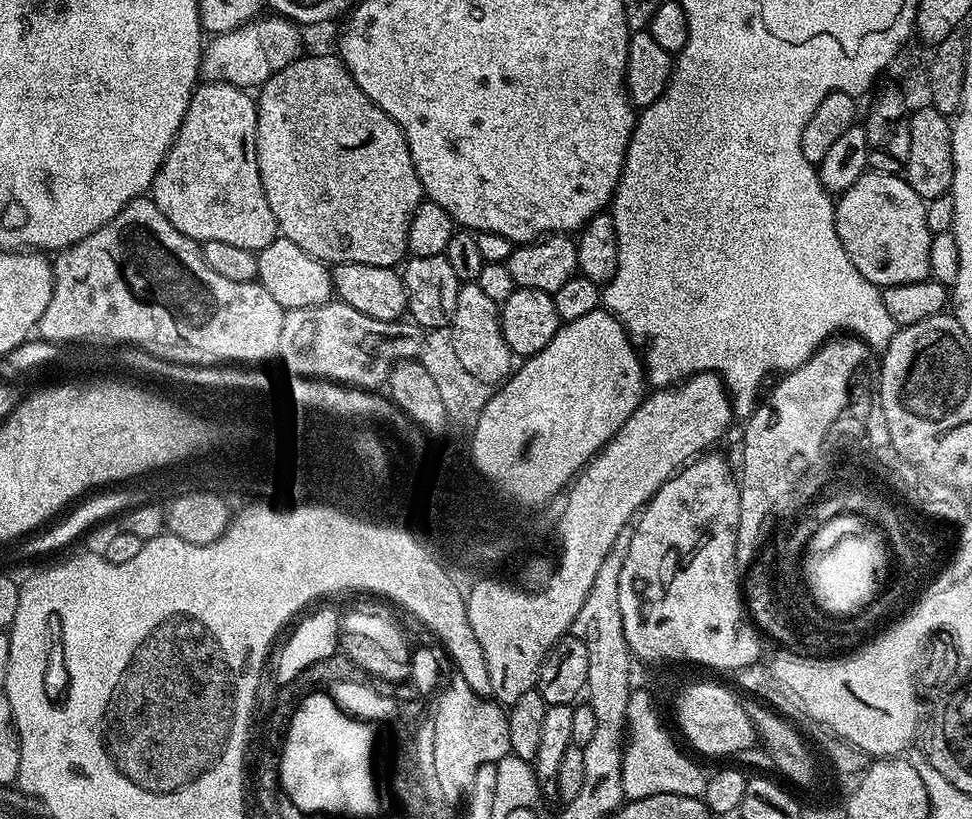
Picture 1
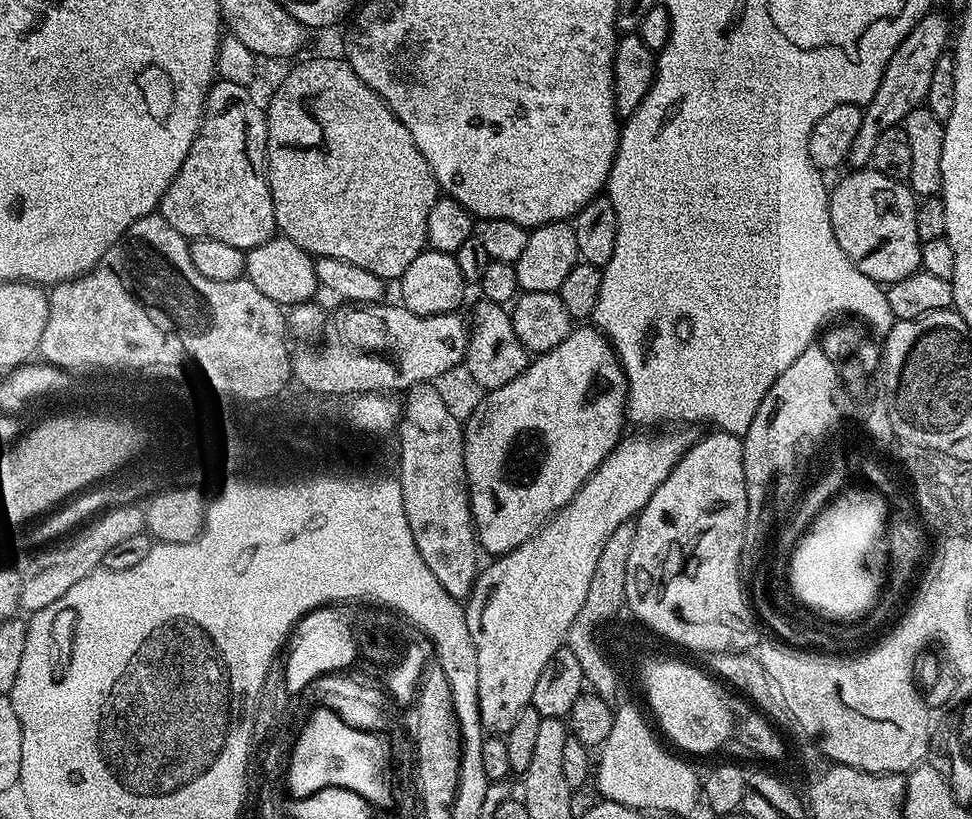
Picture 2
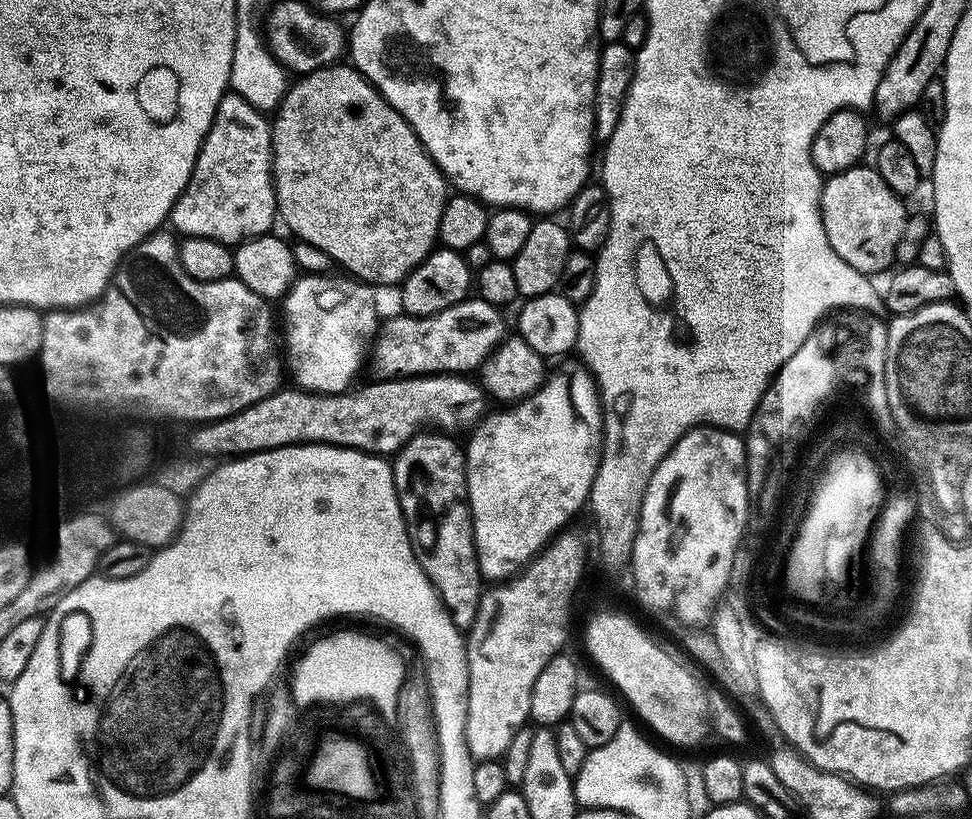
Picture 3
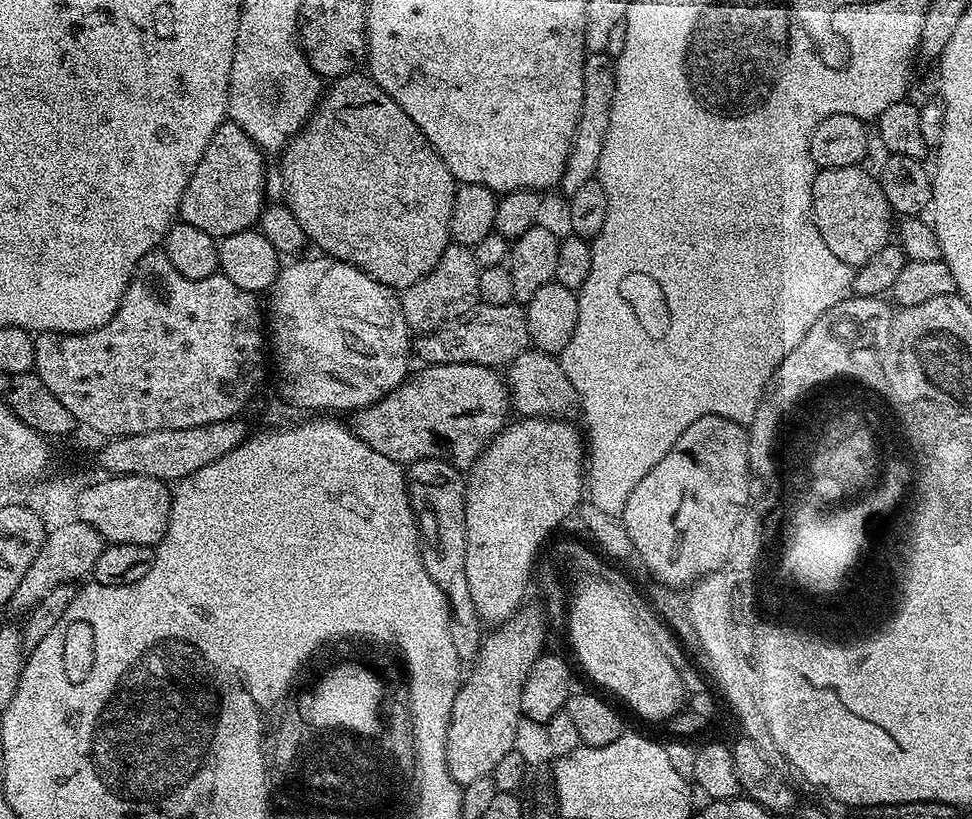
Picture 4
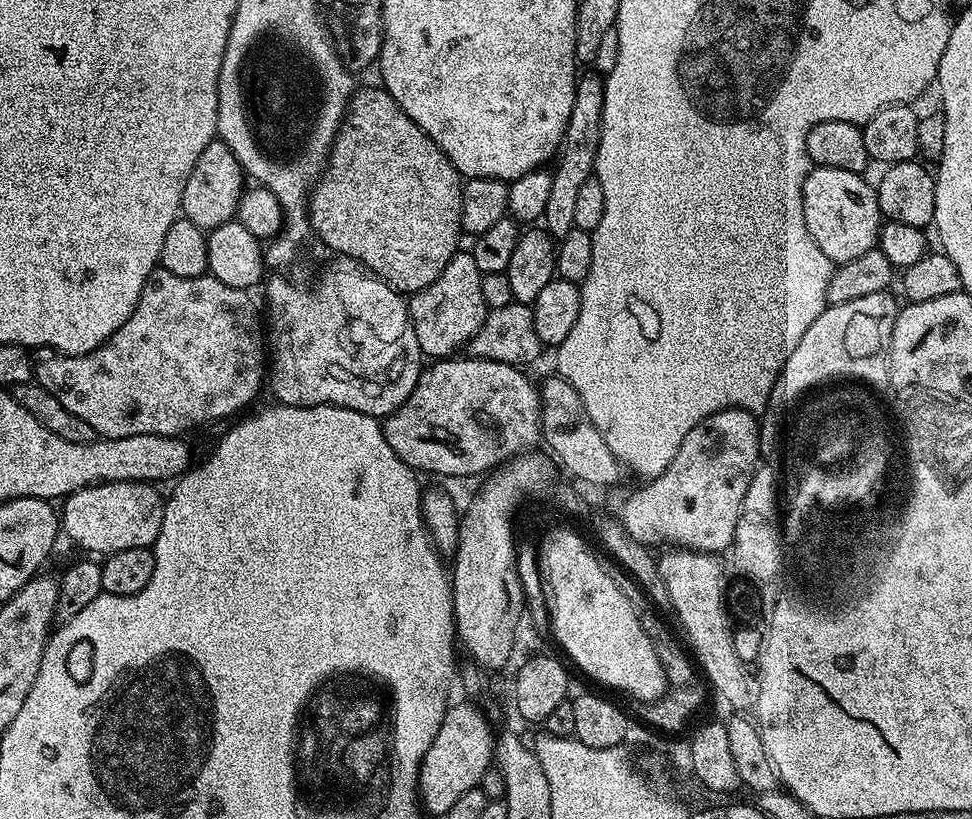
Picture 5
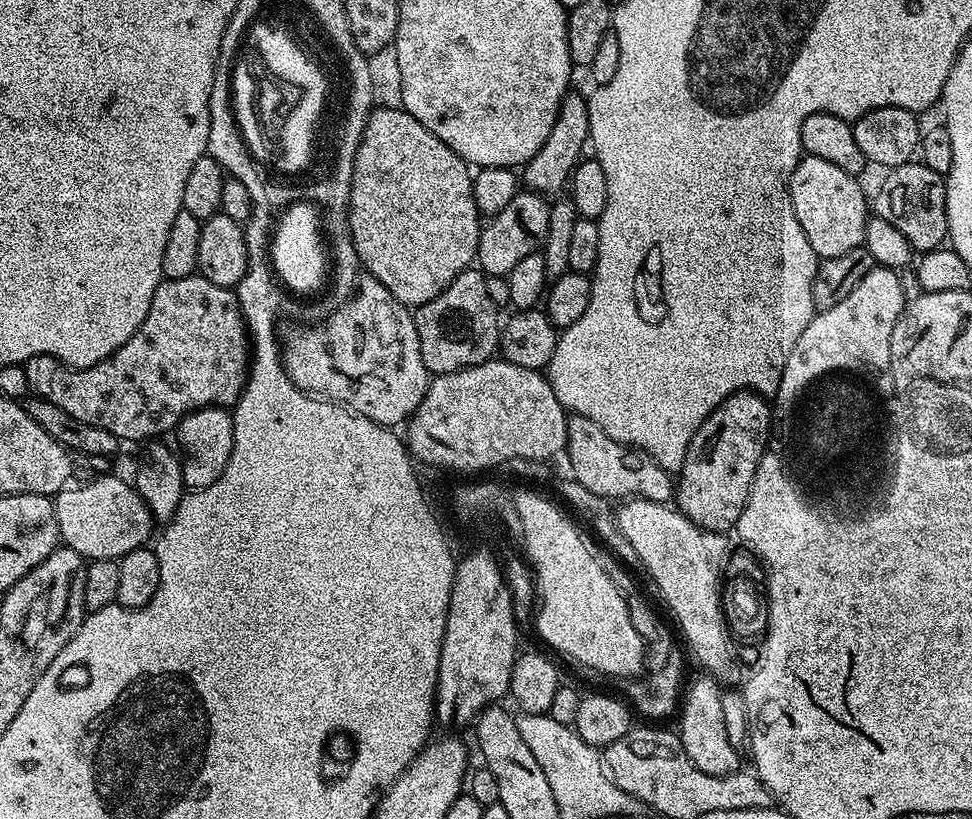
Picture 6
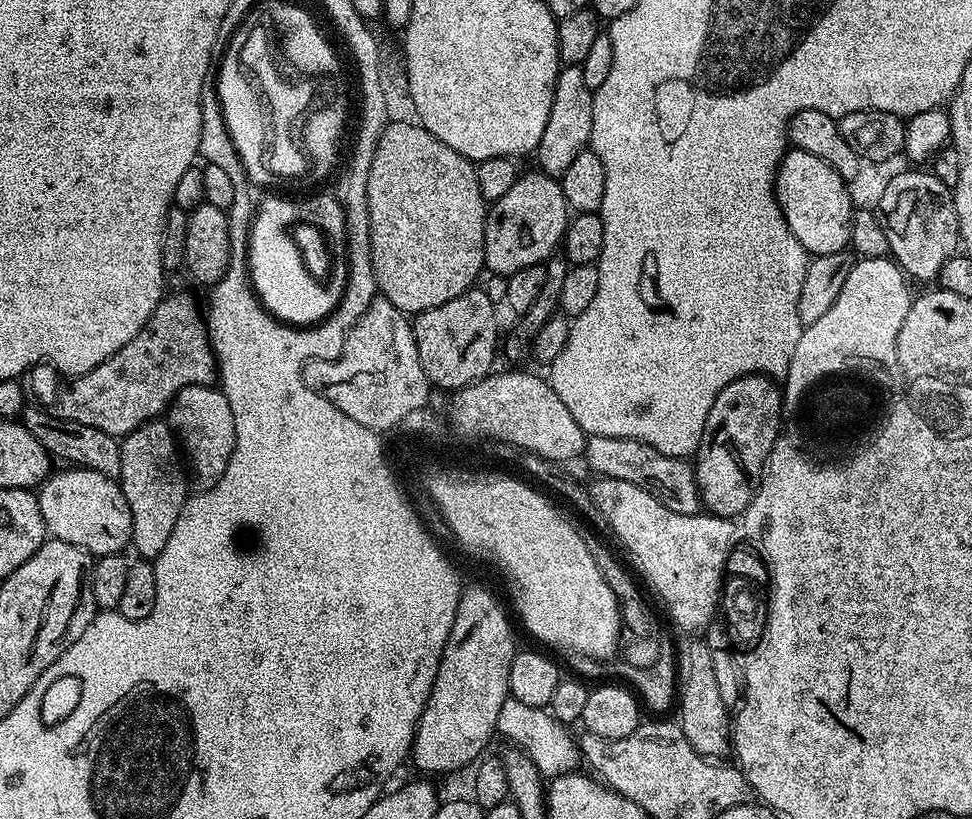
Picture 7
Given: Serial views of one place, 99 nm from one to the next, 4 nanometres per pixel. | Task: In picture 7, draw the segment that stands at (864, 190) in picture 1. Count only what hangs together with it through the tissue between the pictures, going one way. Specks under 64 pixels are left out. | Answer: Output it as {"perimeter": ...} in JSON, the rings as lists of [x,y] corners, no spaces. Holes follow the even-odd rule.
{"perimeter":[[[792,148],[784,153],[784,158],[776,169],[776,201],[780,203],[790,230],[794,230],[798,242],[802,242],[804,249],[813,257],[842,252],[849,247],[854,203],[852,204],[848,188],[846,181],[829,164],[822,162],[822,158],[814,158],[814,154],[806,154],[806,150],[801,148]]]}

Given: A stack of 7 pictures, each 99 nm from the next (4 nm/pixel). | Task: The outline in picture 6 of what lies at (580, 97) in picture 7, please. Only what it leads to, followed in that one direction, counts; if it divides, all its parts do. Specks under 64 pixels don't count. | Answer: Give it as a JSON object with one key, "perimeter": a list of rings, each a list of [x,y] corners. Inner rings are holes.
{"perimeter":[[[576,90],[569,91],[568,95],[562,98],[558,118],[554,118],[554,127],[550,129],[550,135],[547,136],[542,150],[538,150],[538,154],[534,154],[534,158],[530,158],[528,163],[523,165],[523,187],[529,192],[538,192],[545,198],[555,197],[560,194],[555,192],[560,192],[563,188],[565,191],[569,187],[572,171],[585,155],[589,130],[587,99],[583,95],[580,97]]]}

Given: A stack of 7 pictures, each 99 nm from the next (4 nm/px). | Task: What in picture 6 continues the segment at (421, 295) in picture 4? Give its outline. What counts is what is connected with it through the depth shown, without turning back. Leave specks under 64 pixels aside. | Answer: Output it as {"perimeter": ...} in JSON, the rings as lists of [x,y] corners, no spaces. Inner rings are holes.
{"perimeter":[[[479,267],[467,268],[458,274],[458,278],[454,278],[454,282],[450,282],[450,286],[446,286],[446,290],[442,290],[442,294],[438,294],[438,298],[415,309],[422,362],[432,376],[450,374],[454,370],[493,359],[500,342],[502,316],[496,304],[490,302],[490,294],[486,290],[487,281],[488,277]]]}

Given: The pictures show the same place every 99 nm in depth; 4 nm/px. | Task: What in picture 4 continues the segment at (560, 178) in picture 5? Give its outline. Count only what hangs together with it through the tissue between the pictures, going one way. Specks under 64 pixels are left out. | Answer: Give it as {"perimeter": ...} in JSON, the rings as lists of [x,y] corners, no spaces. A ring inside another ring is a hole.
{"perimeter":[[[588,52],[584,58],[584,77],[582,78],[582,110],[578,118],[576,133],[570,146],[570,154],[566,160],[564,173],[560,179],[559,191],[564,191],[565,197],[574,194],[574,190],[579,190],[585,182],[597,179],[598,158],[602,158],[602,146],[606,142],[606,130],[610,126],[610,106],[614,102],[614,90],[616,89],[616,65],[613,57],[607,52]]]}

